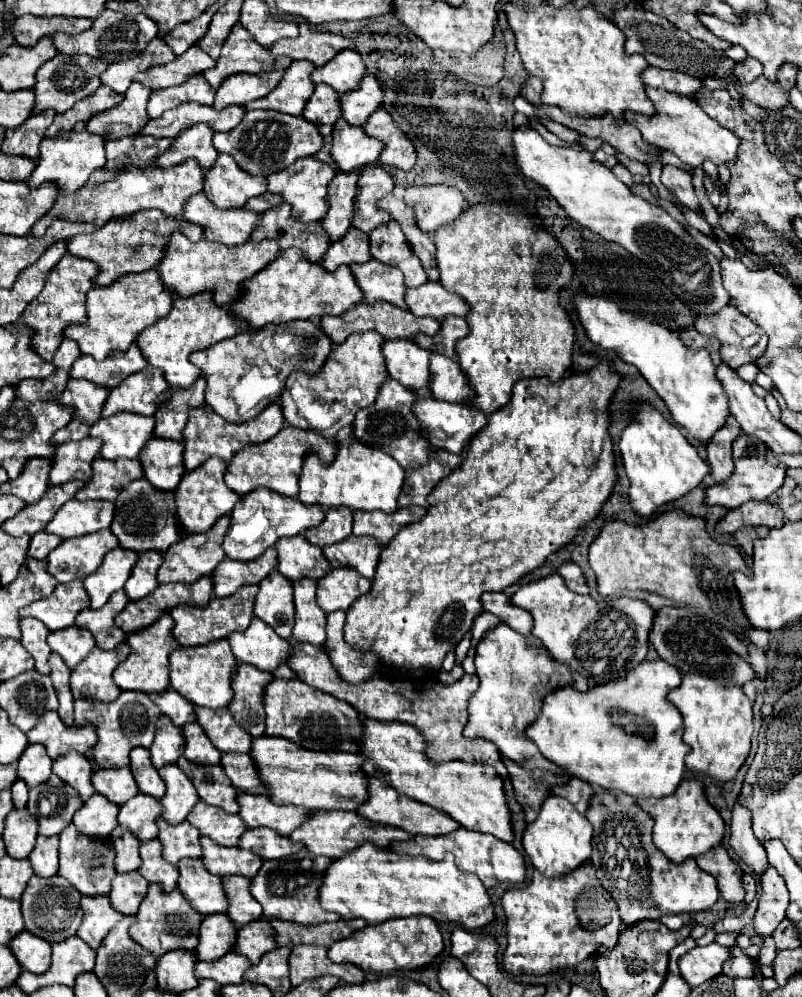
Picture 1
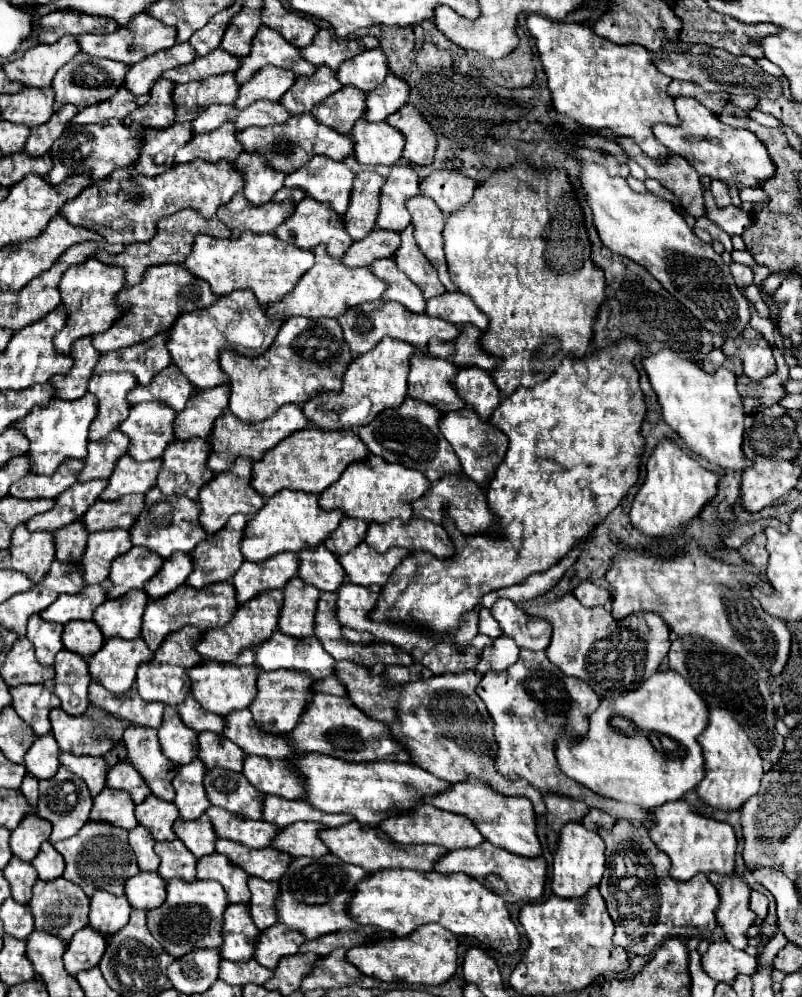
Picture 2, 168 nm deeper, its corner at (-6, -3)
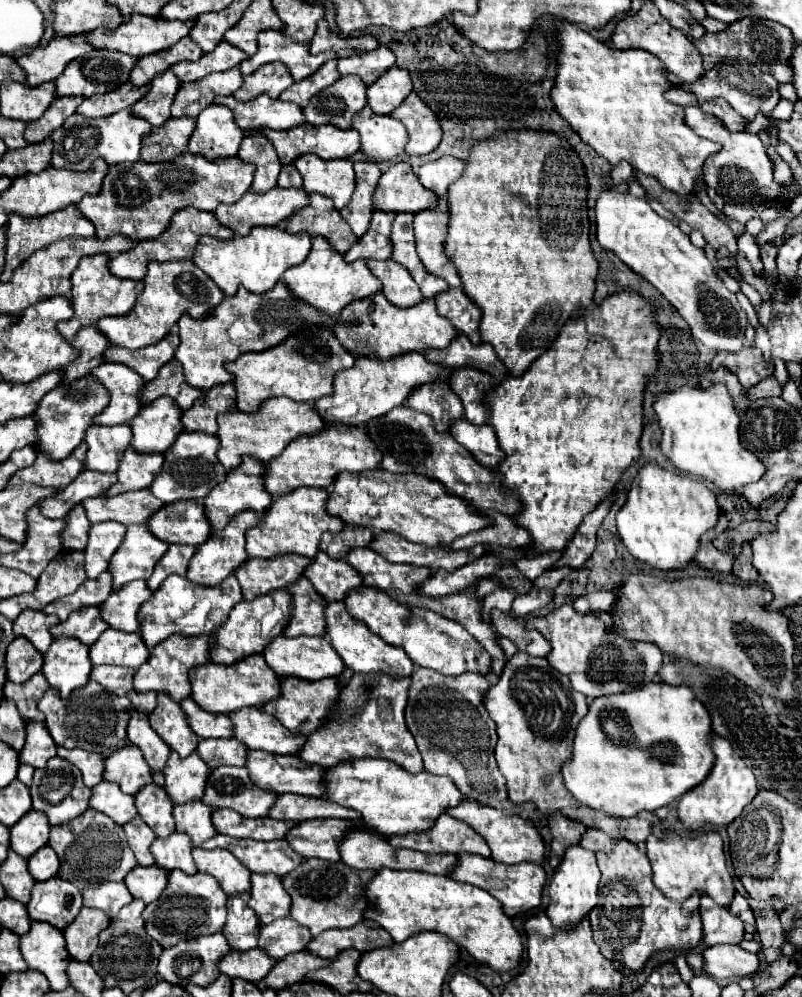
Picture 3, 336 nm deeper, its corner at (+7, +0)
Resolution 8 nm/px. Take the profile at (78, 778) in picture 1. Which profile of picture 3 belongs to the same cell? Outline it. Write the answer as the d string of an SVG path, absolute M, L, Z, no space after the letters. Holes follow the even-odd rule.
M58 747L58 757L70 761L72 765L76 765L82 771L86 787L94 787L102 781L102 761L104 761L102 755L82 751L82 749L62 749L62 747Z

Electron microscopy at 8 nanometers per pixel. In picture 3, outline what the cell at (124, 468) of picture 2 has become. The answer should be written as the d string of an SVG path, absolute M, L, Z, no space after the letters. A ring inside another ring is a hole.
M126 449L116 477L118 481L106 489L104 495L120 495L126 491L136 491L136 489L146 489L154 477L154 473L158 473L158 469L162 467L164 457L160 453L134 453L134 449Z

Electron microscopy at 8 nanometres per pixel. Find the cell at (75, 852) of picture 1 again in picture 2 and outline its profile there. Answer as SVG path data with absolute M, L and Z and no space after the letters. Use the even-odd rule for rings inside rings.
M89 820L75 836L67 840L59 840L53 846L55 850L61 852L67 864L63 878L77 884L87 896L93 896L95 890L105 890L115 896L121 896L127 878L139 874L135 854L131 852L131 846L127 840L127 830L115 828L107 822Z

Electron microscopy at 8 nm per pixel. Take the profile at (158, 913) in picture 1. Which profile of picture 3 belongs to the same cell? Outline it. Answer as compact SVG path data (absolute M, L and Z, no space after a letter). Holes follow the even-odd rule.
M180 869L170 871L170 879L166 889L162 891L162 897L142 911L142 917L146 921L146 933L156 939L162 949L174 947L180 941L198 939L202 935L214 935L222 931L222 925L226 923L226 893L222 893L222 887L218 881L206 873L194 873L186 875Z

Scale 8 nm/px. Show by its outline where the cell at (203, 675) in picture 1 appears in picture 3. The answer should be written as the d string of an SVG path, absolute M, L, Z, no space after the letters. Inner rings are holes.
M260 655L246 657L242 661L236 661L234 665L206 663L206 665L192 667L190 685L192 685L190 697L196 701L198 707L202 707L208 713L230 713L242 707L258 707L280 695L278 675L270 667L266 667L264 657Z

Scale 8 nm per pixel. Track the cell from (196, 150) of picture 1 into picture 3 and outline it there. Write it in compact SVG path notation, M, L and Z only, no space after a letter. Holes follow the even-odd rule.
M210 105L196 117L196 127L188 141L188 153L202 155L204 159L236 157L242 139L242 129L234 123L230 109Z

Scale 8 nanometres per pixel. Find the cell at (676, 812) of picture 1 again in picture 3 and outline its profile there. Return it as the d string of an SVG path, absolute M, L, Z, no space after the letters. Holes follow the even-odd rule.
M666 831L662 837L650 835L646 839L646 853L654 871L654 885L666 893L670 899L684 901L690 893L708 893L718 905L730 905L734 897L732 877L728 873L722 837L716 831L698 833L694 837L680 835L676 831Z

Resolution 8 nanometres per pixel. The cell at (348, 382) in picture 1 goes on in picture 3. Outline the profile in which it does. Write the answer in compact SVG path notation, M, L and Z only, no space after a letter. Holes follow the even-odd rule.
M402 353L392 359L358 357L354 367L338 371L334 375L334 393L318 399L314 403L314 409L330 425L360 425L402 405L412 387L436 381L442 373L444 369L440 365L426 361L420 353Z

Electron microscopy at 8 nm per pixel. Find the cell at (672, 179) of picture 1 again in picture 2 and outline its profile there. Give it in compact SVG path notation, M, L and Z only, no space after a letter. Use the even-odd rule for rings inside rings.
M709 190L705 192L705 204L707 204L707 218L717 226L721 226L729 236L743 236L743 232L751 226L751 216L747 212L735 208L733 204L719 208Z

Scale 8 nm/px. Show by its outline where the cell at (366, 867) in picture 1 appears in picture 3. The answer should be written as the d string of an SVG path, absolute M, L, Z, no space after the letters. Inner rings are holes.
M380 869L364 887L364 895L370 901L370 915L362 917L384 927L396 943L418 931L438 931L466 947L476 961L496 971L510 971L520 963L524 949L522 937L504 915L502 905L484 889L454 881L446 875Z

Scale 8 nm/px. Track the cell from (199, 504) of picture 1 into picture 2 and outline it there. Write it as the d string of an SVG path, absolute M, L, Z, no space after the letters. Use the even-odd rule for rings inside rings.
M239 458L239 460L235 460L231 470L217 474L207 486L203 486L203 490L199 494L199 504L201 504L201 518L199 520L201 520L201 526L205 528L207 534L219 532L233 514L241 512L241 514L253 516L265 504L263 496L259 496L251 488L251 468L253 468L251 460Z

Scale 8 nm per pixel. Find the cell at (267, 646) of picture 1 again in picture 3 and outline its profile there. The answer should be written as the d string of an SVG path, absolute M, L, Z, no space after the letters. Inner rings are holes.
M280 635L280 637L272 639L270 645L266 645L266 651L262 655L266 659L266 665L276 675L294 675L294 677L310 679L310 681L340 675L342 669L344 669L342 659L338 657L338 653L334 653L334 649L330 649L330 641L326 641L326 637L308 637L308 635L304 635L304 637L288 639L288 637Z

